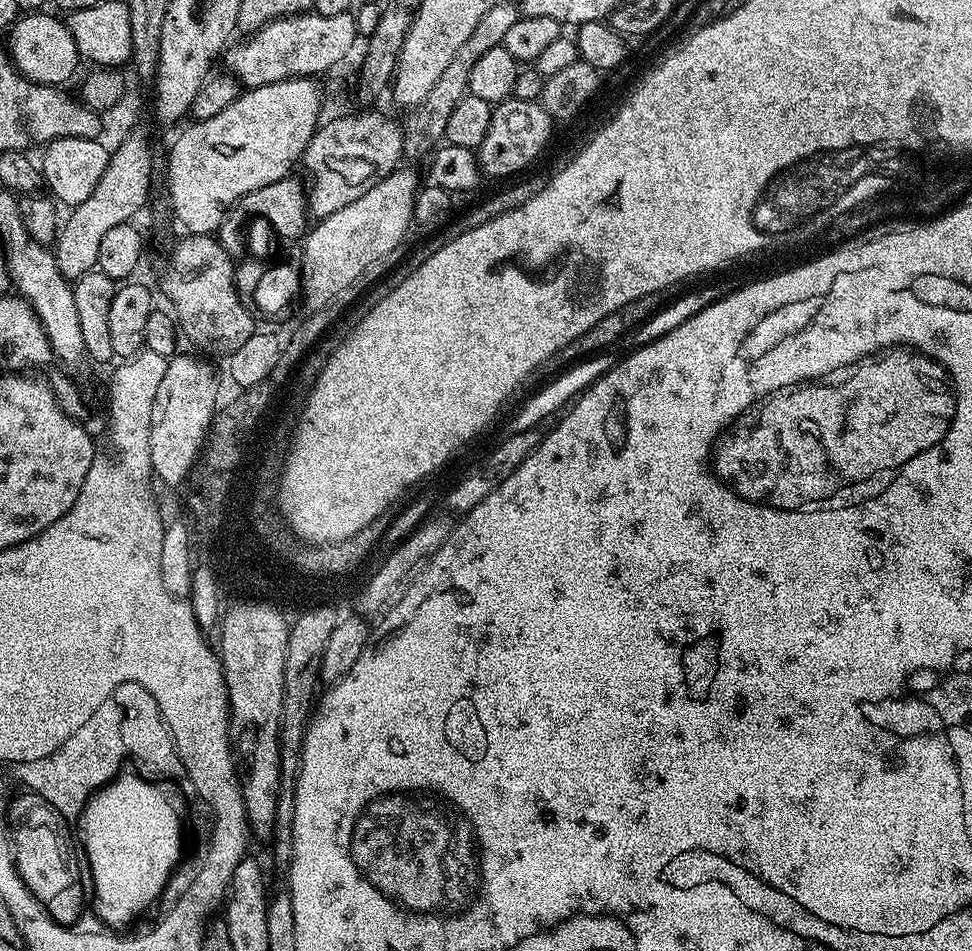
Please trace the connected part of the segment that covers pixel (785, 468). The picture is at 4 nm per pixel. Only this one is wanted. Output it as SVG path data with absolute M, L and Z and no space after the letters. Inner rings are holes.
M893 346L866 356L863 360L857 360L855 364L849 364L846 368L839 368L838 371L817 379L815 382L805 382L759 401L747 412L743 412L716 441L714 455L710 463L716 475L742 499L751 500L754 504L763 504L770 508L804 510L813 506L817 501L816 496L820 496L820 500L828 500L828 504L844 504L844 500L856 500L856 496L866 501L883 494L890 486L892 479L895 478L896 473L900 471L900 467L906 462L910 462L910 458L930 450L939 440L944 439L955 414L956 394L950 383L947 370L937 360L927 356L924 352L916 351L915 348Z

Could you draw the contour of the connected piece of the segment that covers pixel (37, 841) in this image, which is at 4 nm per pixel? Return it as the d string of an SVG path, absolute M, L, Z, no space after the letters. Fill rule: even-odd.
M36 794L17 801L14 811L10 813L13 822L16 822L15 830L20 856L20 863L16 865L16 869L22 882L32 891L34 898L38 898L38 902L47 910L54 922L65 926L76 924L78 918L86 912L86 876L82 871L81 861L80 864L76 861L77 849L74 847L73 835L64 830L64 827L69 825L69 821L62 819L50 806L42 805Z

